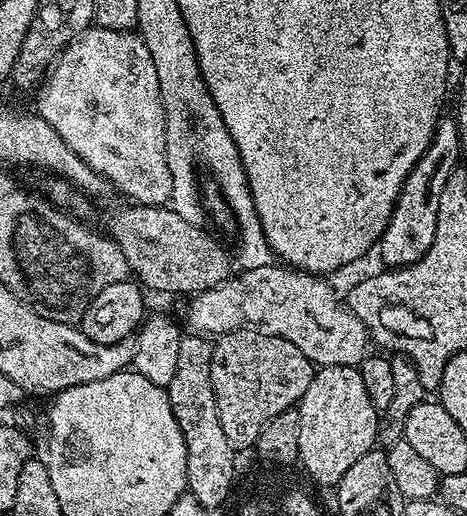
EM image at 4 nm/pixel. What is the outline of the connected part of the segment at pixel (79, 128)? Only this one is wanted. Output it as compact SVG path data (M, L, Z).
M97 26L85 28L54 61L50 71L46 74L45 80L37 89L36 95L38 95L37 115L42 116L44 122L48 122L48 126L52 126L56 130L56 134L60 134L60 138L64 138L68 147L92 171L103 176L107 185L114 187L115 184L124 195L130 196L126 198L136 204L162 206L169 201L172 194L172 170L168 170L168 158L166 157L166 119L164 118L164 102L160 98L160 78L156 78L156 66L152 63L152 54L148 54L148 46L144 46L142 37L138 35L137 31L121 32L120 30L108 30Z

